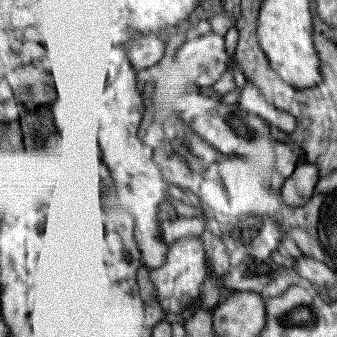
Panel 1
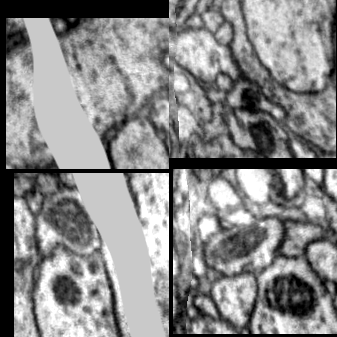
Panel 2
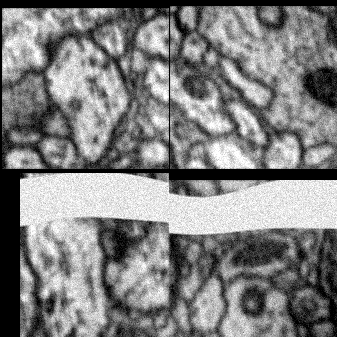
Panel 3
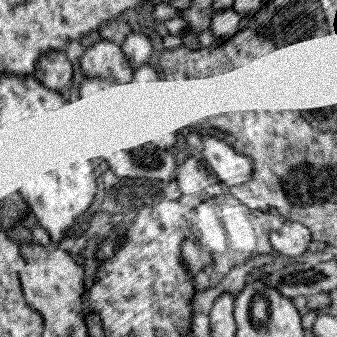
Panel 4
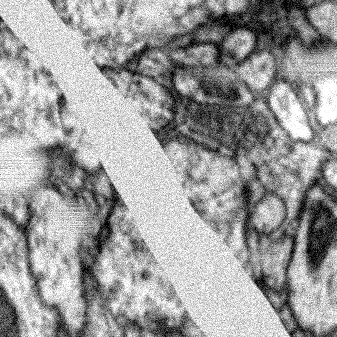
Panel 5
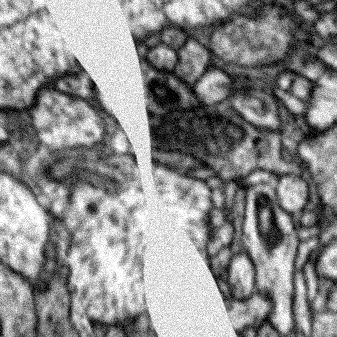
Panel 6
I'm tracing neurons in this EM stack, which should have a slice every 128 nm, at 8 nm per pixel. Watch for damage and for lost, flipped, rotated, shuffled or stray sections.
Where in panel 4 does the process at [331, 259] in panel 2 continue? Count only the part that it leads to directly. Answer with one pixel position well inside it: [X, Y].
[336, 331]

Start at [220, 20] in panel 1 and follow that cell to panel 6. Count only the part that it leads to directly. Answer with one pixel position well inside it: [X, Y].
[175, 38]

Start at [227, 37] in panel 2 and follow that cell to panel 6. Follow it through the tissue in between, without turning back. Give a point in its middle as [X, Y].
[194, 54]

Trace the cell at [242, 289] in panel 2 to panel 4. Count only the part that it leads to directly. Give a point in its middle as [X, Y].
[223, 329]

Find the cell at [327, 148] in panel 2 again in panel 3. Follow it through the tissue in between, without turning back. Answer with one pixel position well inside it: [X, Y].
[323, 90]

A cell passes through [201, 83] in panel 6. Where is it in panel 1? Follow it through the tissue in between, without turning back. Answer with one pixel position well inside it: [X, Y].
[226, 84]

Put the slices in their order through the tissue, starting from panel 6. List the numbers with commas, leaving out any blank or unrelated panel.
6, 5, 4, 3, 1, 2

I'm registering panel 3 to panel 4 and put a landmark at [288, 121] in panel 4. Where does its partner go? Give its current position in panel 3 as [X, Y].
[317, 35]

